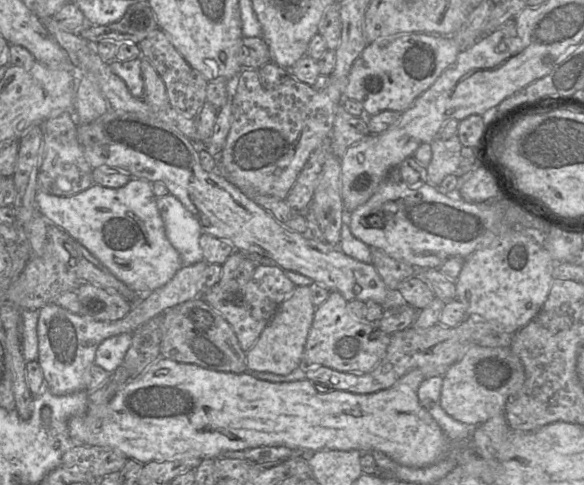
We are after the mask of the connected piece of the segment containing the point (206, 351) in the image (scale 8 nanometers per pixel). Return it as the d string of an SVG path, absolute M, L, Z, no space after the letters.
M201 296L178 304L164 313L161 357L179 363L232 373L247 371L246 353L241 349L237 336L224 317L206 303Z

